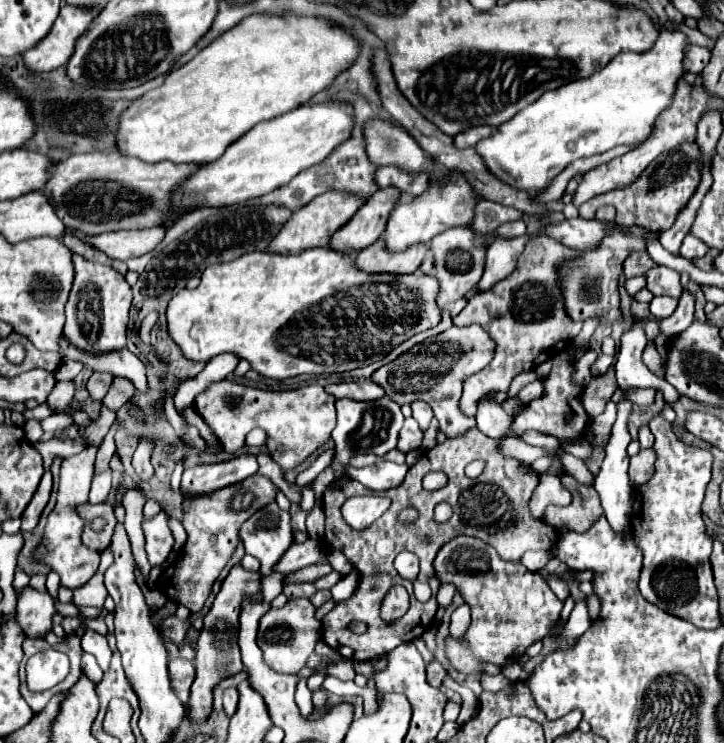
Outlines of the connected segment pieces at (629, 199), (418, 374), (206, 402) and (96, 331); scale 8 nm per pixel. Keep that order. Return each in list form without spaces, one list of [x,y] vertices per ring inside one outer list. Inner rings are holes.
[[[685,142],[675,150],[669,150],[655,158],[647,168],[645,174],[635,182],[635,186],[627,186],[621,190],[611,190],[601,196],[591,198],[579,208],[581,218],[595,218],[595,210],[605,204],[613,204],[617,208],[617,224],[641,224],[649,230],[663,232],[669,226],[673,226],[677,214],[685,208],[685,204],[691,200],[691,196],[697,192],[697,186],[701,182],[701,170],[703,170],[703,154],[697,142]]]
[[[479,326],[469,328],[449,328],[433,338],[427,338],[421,344],[415,344],[411,350],[403,352],[391,364],[375,370],[371,380],[385,388],[387,396],[397,404],[411,404],[415,400],[429,402],[435,416],[439,418],[441,432],[447,438],[457,438],[457,434],[465,434],[475,426],[473,418],[465,418],[457,410],[457,402],[461,398],[461,382],[465,376],[475,374],[485,368],[493,356],[493,340]]]
[[[221,380],[201,392],[195,398],[195,404],[197,412],[213,428],[227,454],[237,454],[243,450],[245,436],[251,428],[263,428],[267,432],[269,456],[281,466],[283,474],[305,462],[315,450],[331,440],[331,430],[335,428],[335,398],[321,384],[271,392]]]
[[[73,254],[75,282],[67,302],[67,322],[65,338],[69,344],[85,350],[89,354],[107,354],[123,350],[127,344],[127,318],[131,306],[131,286],[111,266],[95,264],[79,254]]]

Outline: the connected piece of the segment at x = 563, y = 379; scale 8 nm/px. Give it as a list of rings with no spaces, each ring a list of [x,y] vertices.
[[[553,358],[553,368],[551,374],[545,378],[545,394],[525,406],[525,414],[517,416],[513,422],[513,432],[523,432],[523,430],[539,430],[545,434],[553,434],[555,438],[567,438],[567,436],[581,436],[585,424],[587,424],[587,414],[581,406],[581,412],[571,408],[571,402],[581,402],[581,388],[573,386],[569,380],[569,374],[573,370],[573,362],[565,358]]]

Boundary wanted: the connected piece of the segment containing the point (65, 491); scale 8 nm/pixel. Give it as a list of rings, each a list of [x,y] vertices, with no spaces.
[[[87,446],[83,452],[65,458],[61,464],[61,482],[57,492],[57,504],[53,512],[47,516],[47,526],[43,530],[43,540],[33,552],[33,562],[45,566],[61,576],[61,584],[69,590],[75,590],[90,580],[100,564],[100,553],[89,550],[81,541],[84,520],[77,514],[77,506],[87,502],[91,478],[93,478],[93,462],[97,448]]]

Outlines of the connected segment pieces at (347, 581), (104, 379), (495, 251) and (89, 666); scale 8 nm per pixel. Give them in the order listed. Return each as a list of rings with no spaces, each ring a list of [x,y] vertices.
[[[351,572],[347,578],[339,580],[333,588],[331,588],[331,600],[339,602],[349,598],[349,594],[353,592],[353,588],[357,588],[357,572]]]
[[[93,372],[89,382],[85,384],[85,388],[89,392],[89,400],[91,402],[101,402],[103,396],[107,394],[111,382],[113,382],[113,376],[109,372]]]
[[[523,234],[519,238],[509,238],[509,240],[497,236],[487,246],[485,272],[483,272],[483,278],[479,280],[479,290],[491,288],[495,282],[499,282],[501,278],[505,278],[505,276],[509,276],[513,272],[513,266],[517,264],[517,258],[523,252],[529,238],[533,238],[533,236]]]
[[[87,652],[81,654],[81,670],[83,670],[95,684],[101,680],[103,670],[99,668],[99,664],[97,664],[97,660],[95,660],[93,654],[87,654]]]

